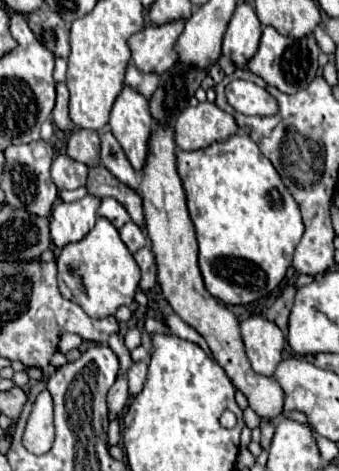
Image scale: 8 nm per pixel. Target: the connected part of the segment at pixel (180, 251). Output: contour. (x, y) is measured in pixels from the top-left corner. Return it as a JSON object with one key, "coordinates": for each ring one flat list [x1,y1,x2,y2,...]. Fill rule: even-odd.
{"coordinates":[[157,125,157,129,149,139,149,157,141,175,139,195,143,199,147,233,153,245,153,255,157,261,157,277,165,299,185,323,189,323,193,329,197,329,203,335,203,339,207,341,213,353,213,359,225,369,233,385,247,395,249,407,257,411,263,419,279,417,283,413,283,389,275,379,259,375,251,369,243,349,243,339,235,315,227,307,223,307,223,303,217,301,201,281,199,265,197,265,195,229,187,213,183,185,175,169,173,131,165,129,163,125]]}

